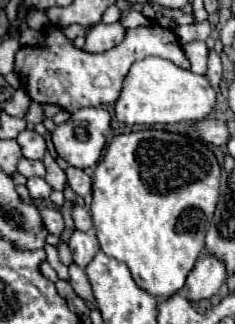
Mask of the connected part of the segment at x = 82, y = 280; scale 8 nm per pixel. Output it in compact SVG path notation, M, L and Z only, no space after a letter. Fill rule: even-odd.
M73 263L73 265L69 265L69 275L71 275L71 281L69 283L73 285L75 293L81 299L85 299L85 301L95 303L95 297L93 297L93 291L91 291L91 285L89 285L89 279L87 279L87 273Z

